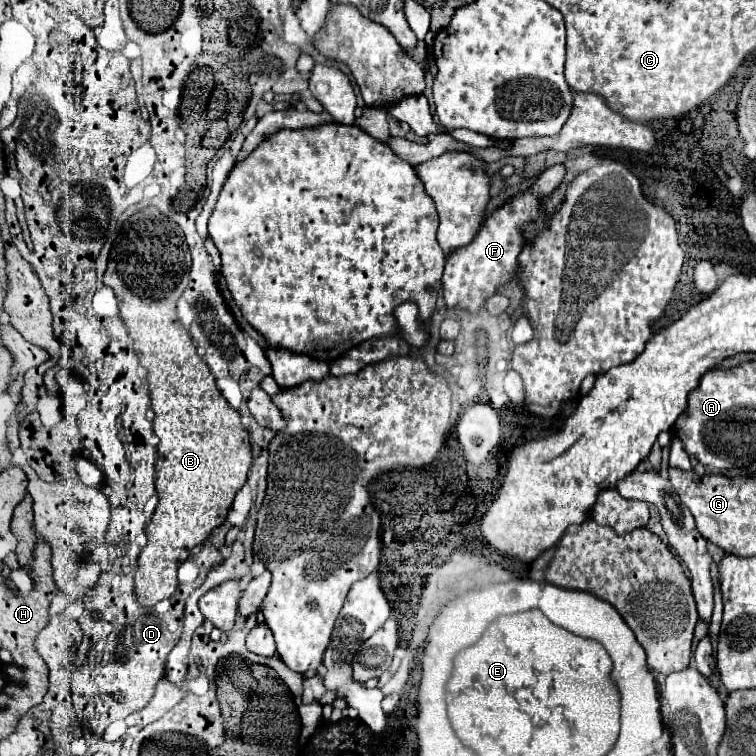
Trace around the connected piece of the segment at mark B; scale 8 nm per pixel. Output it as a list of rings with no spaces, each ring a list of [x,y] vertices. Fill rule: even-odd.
[[[144,208],[144,234],[134,234],[134,236],[126,236],[126,238],[120,238],[120,242],[114,242],[112,244],[112,250],[110,250],[110,260],[108,260],[108,272],[104,274],[104,284],[110,286],[116,294],[116,300],[118,300],[118,308],[120,308],[120,316],[124,318],[126,322],[126,328],[130,330],[130,336],[134,340],[134,352],[138,354],[140,358],[140,364],[146,368],[146,378],[150,382],[150,400],[152,400],[152,410],[154,410],[154,434],[158,436],[158,460],[156,460],[156,494],[158,494],[158,506],[156,506],[156,512],[152,516],[152,520],[148,522],[146,526],[146,546],[140,550],[140,558],[138,558],[138,568],[136,568],[136,576],[134,576],[134,582],[136,582],[136,596],[138,596],[138,602],[146,608],[152,608],[154,604],[158,604],[160,600],[166,600],[170,598],[174,592],[176,592],[176,586],[178,586],[178,578],[176,578],[176,570],[178,566],[190,556],[190,550],[198,544],[202,544],[210,532],[220,526],[224,520],[226,520],[226,514],[232,506],[232,500],[234,496],[238,494],[238,490],[246,484],[246,474],[250,470],[250,464],[252,464],[252,452],[250,452],[250,436],[248,436],[248,430],[244,428],[244,424],[240,422],[240,414],[226,402],[226,398],[222,396],[222,392],[218,390],[210,370],[208,370],[208,364],[202,360],[202,356],[198,356],[196,352],[196,346],[192,344],[192,338],[188,334],[188,330],[180,324],[178,320],[178,314],[176,314],[176,302],[180,298],[180,294],[184,292],[186,284],[188,284],[188,272],[190,272],[190,252],[188,252],[188,244],[184,242],[184,234],[162,234],[162,214],[164,218],[172,220],[176,224],[176,220],[172,216],[168,216],[166,212],[160,212],[158,208]]]

